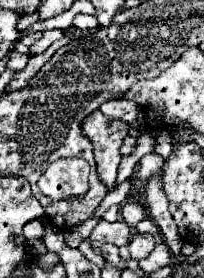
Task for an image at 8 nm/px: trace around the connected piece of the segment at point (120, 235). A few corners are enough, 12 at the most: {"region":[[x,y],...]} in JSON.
{"region":[[99,221],[91,241],[117,247],[129,243],[131,229],[123,221]]}

